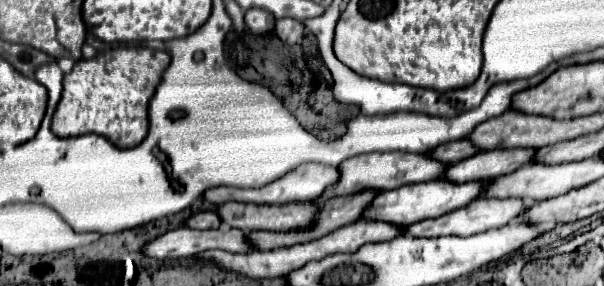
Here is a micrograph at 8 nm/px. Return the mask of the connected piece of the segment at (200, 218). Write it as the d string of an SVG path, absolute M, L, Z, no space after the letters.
M196 212L186 220L188 228L196 228L196 230L210 230L210 228L218 228L220 226L220 218L216 216L216 212Z

